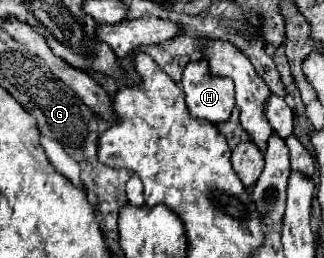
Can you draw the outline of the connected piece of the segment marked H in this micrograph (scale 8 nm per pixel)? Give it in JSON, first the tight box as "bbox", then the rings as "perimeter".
{"bbox":[181,58,235,124],"perimeter":[[[205,58],[187,64],[181,86],[185,90],[191,116],[205,118],[213,124],[229,120],[235,106],[233,80],[209,74],[209,64]]]}

